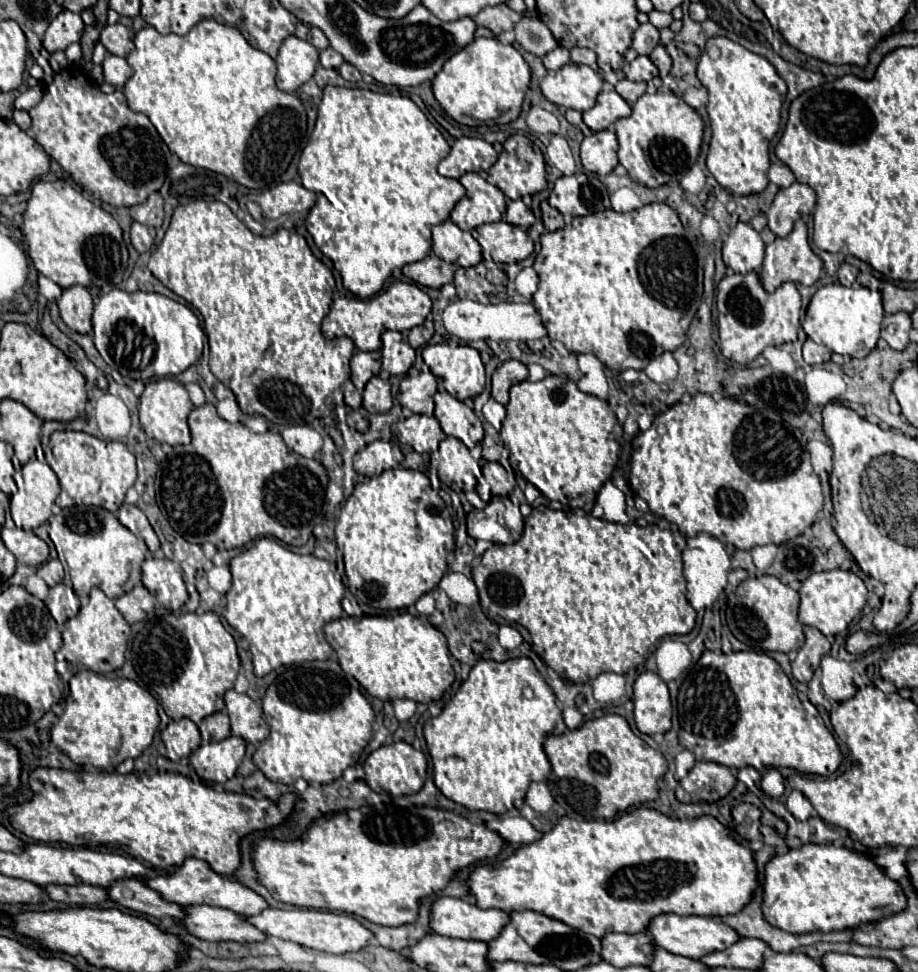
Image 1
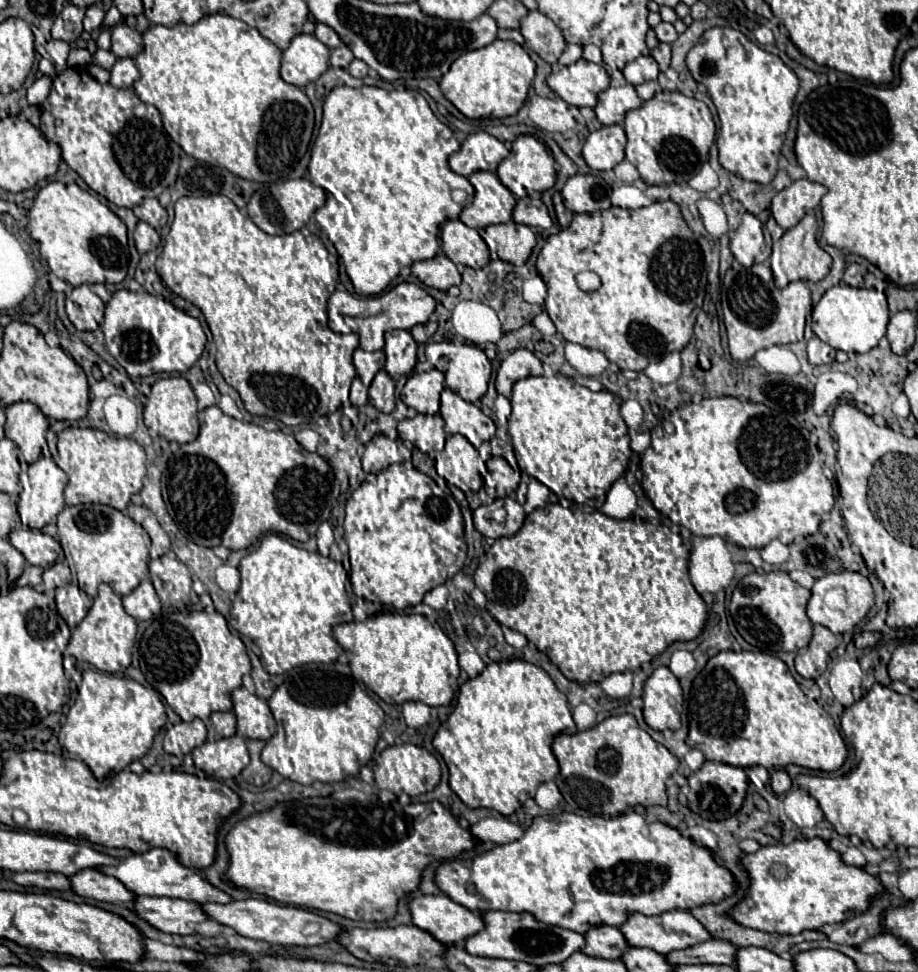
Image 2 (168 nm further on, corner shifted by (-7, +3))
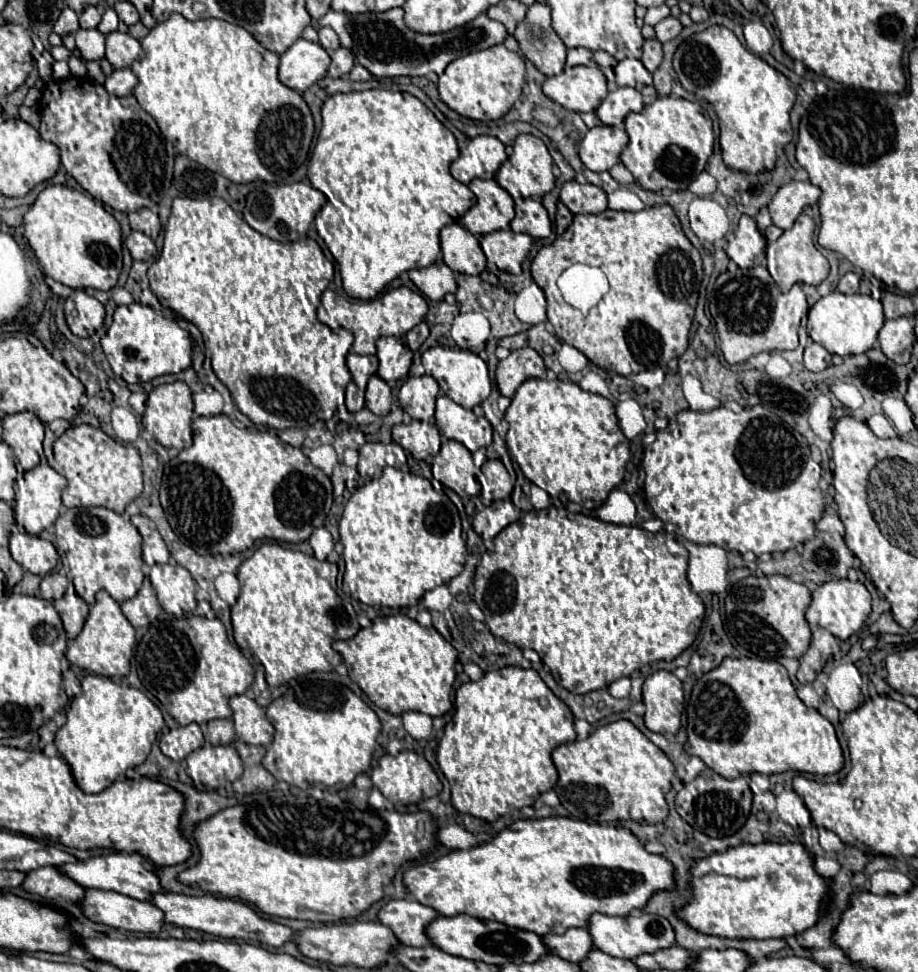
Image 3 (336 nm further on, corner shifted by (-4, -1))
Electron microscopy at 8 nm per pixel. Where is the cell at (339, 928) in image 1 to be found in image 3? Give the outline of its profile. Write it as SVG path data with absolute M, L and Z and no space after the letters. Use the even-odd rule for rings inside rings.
M153 894L153 904L159 906L165 914L165 922L175 924L179 928L195 928L203 930L207 934L219 936L219 938L241 938L241 940L253 940L259 944L267 944L273 948L281 948L285 942L293 940L297 936L297 930L273 922L265 916L261 916L251 906L229 900L229 898L215 898L211 894L205 896L183 896L183 894Z

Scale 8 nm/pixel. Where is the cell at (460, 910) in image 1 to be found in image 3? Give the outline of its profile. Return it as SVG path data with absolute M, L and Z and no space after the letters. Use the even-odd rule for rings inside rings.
M389 900L377 920L389 926L405 946L431 946L429 938L425 938L425 922L433 922L437 916L437 910L421 906L417 900Z

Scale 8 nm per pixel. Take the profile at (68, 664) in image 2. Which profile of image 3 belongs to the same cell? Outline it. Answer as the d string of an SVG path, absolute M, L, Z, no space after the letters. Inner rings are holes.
M99 590L97 602L91 606L81 634L69 642L69 648L65 654L67 659L64 658L61 661L63 675L69 672L71 664L75 664L83 670L91 670L91 672L107 676L107 678L127 676L129 660L133 656L133 646L135 646L135 628L123 616L119 604L105 590Z

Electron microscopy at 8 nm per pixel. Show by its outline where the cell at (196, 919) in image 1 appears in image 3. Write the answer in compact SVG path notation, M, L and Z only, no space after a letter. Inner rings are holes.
M85 890L81 908L87 918L121 930L157 934L165 926L165 914L157 906L117 892Z

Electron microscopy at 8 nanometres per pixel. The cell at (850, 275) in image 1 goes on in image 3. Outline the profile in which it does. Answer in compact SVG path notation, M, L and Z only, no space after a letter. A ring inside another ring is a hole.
M854 272L843 275L837 285L837 290L843 294L851 295L859 291L860 277Z

